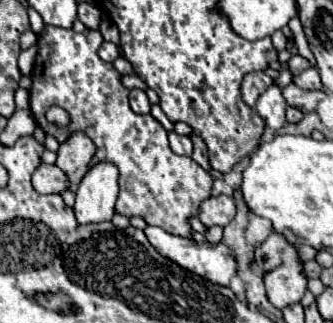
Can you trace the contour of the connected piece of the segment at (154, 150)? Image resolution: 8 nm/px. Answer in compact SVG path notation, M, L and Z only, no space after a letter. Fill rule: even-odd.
M43 25L43 31L37 35L37 45L39 51L35 55L33 63L33 85L29 89L29 111L35 119L35 123L47 133L53 135L59 143L65 143L73 133L85 131L87 137L95 143L97 151L89 163L93 167L95 163L109 161L117 167L119 171L119 199L115 205L115 211L125 215L125 217L141 217L147 225L157 225L165 229L171 235L181 235L181 237L193 237L193 227L189 225L189 217L195 217L199 211L199 203L209 197L211 193L211 183L213 177L203 171L191 157L181 157L175 155L169 147L167 141L167 131L163 131L161 123L155 121L151 115L137 115L129 107L129 89L123 87L121 75L115 71L111 63L105 63L99 59L97 49L103 43L103 35L97 29L85 29L83 33L73 33L71 29L63 27L51 27ZM51 105L63 107L69 117L71 125L65 129L59 129L45 119L45 109Z

